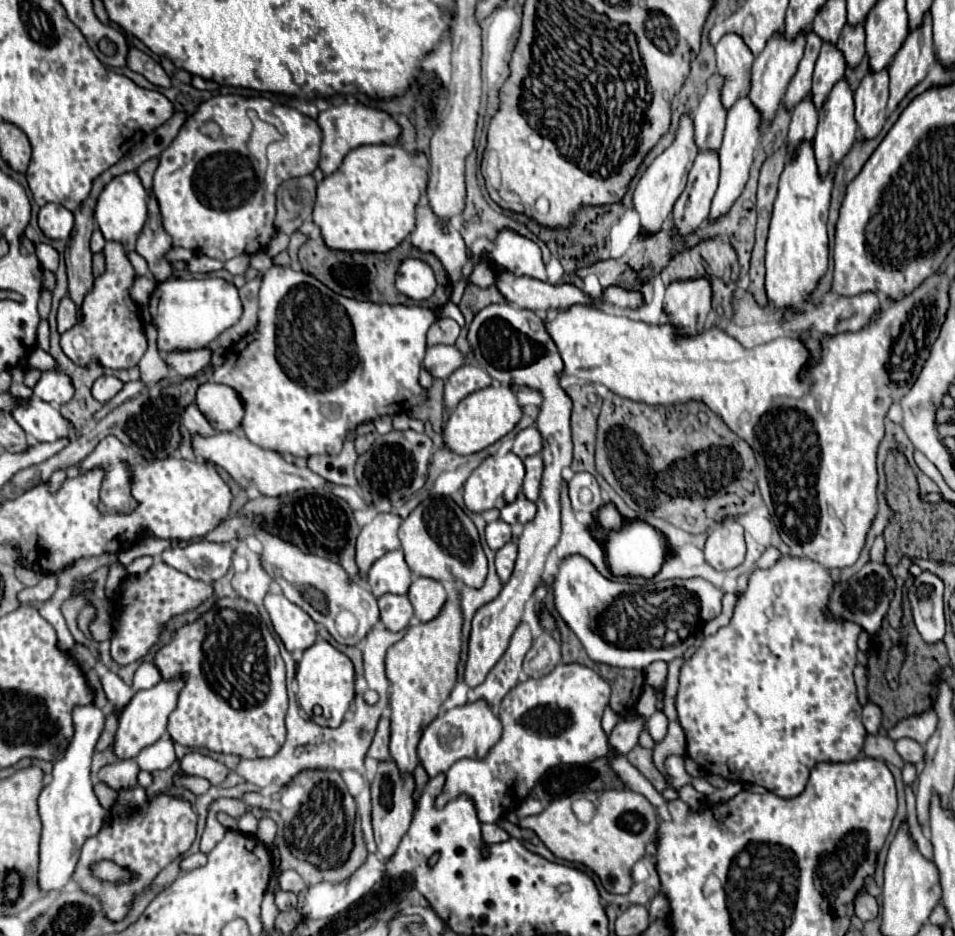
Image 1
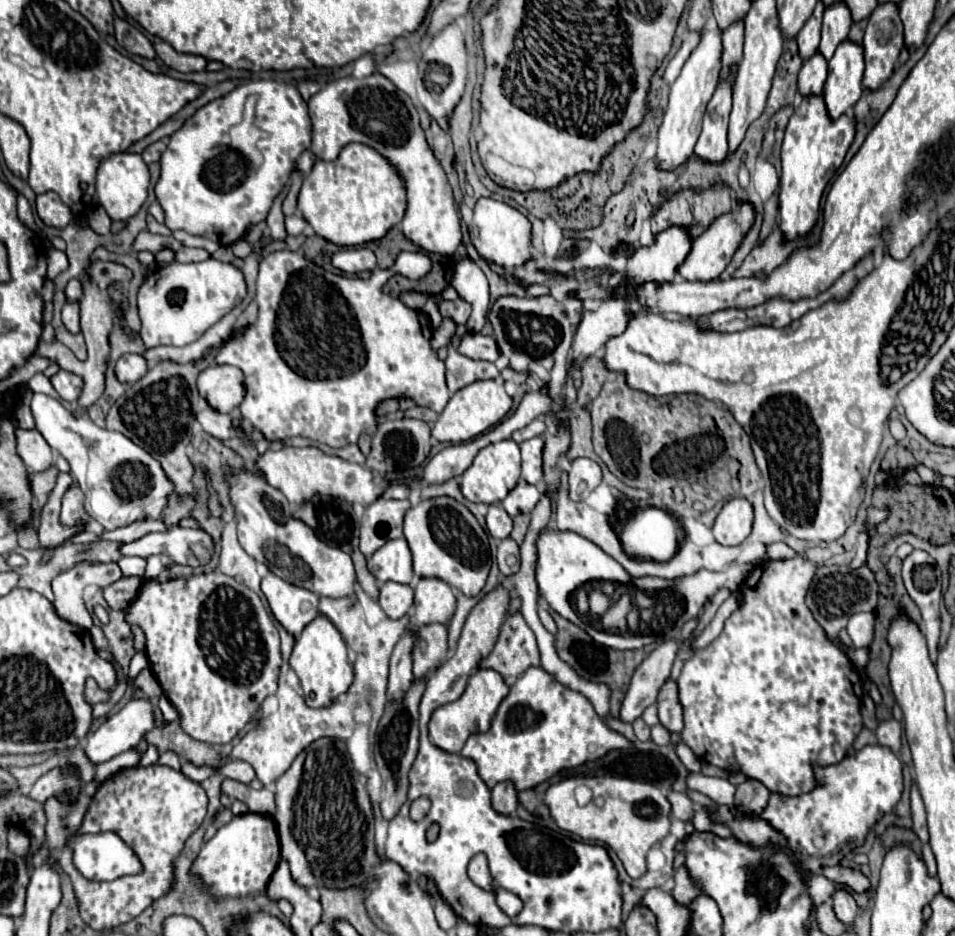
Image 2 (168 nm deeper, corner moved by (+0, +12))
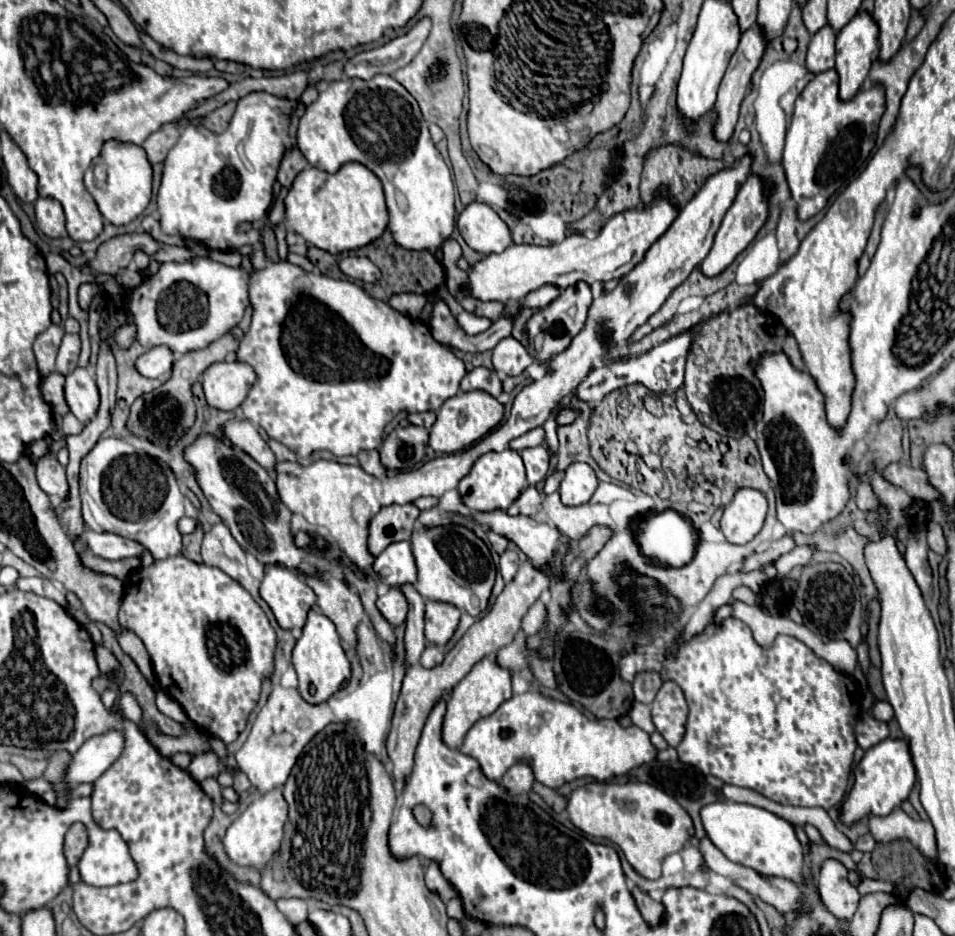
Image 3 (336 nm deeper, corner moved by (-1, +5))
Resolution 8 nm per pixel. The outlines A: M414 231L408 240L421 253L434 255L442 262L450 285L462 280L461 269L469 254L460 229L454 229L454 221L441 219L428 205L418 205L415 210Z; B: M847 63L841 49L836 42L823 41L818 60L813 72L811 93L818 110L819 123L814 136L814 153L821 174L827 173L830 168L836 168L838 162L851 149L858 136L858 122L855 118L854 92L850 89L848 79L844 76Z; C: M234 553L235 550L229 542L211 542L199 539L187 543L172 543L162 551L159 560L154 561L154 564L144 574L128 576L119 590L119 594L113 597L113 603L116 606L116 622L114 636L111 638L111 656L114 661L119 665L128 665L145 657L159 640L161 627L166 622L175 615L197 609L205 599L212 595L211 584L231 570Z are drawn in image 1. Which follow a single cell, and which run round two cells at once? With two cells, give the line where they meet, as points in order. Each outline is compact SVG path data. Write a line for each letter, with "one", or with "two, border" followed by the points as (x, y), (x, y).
A: one
B: two, border (844, 77), (842, 76), (831, 87), (819, 108)
C: two, border (159, 560), (192, 578), (210, 584)

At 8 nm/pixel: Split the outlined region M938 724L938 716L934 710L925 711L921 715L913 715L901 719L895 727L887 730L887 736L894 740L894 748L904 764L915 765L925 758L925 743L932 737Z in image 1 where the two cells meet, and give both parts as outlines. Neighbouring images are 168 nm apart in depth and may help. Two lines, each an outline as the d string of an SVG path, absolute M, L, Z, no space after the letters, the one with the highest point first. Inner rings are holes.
M934 710L925 711L921 715L913 715L901 719L895 727L887 730L890 739L907 737L925 746L925 743L932 737L935 727L938 724L938 716Z
M907 737L894 740L894 748L904 760L904 764L915 765L925 758L925 746Z

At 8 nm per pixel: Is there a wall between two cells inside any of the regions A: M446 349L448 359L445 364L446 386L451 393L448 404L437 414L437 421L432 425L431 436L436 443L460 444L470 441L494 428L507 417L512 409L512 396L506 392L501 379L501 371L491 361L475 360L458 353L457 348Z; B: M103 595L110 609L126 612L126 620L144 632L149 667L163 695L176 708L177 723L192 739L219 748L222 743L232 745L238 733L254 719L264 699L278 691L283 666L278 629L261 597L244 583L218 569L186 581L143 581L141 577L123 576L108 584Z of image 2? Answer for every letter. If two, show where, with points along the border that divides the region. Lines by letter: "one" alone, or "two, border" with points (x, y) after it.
A: two, border (500, 378), (474, 380), (451, 394)
B: two, border (143, 581), (137, 597), (125, 611)

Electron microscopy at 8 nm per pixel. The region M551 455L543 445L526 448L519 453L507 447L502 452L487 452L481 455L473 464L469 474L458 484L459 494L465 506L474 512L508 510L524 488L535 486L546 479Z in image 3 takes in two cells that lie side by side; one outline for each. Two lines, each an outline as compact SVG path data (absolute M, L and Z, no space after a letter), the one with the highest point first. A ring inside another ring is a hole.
M543 445L526 448L526 450L519 452L526 468L526 478L530 486L535 486L538 482L546 479L551 455Z
M508 447L502 452L487 452L481 455L458 485L465 506L474 512L491 512L498 509L506 511L519 498L524 488L530 486L523 459L518 452Z

